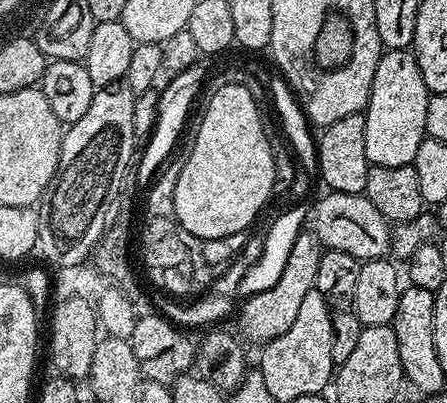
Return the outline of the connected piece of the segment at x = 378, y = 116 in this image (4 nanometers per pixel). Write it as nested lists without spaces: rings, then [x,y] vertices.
[[[405,49],[403,51],[390,51],[385,50],[381,54],[378,61],[378,69],[374,69],[374,81],[372,82],[372,88],[370,89],[370,97],[368,98],[368,105],[363,112],[364,120],[366,121],[366,157],[369,164],[373,167],[407,167],[415,164],[416,154],[418,153],[418,145],[426,137],[426,105],[428,104],[428,96],[430,92],[426,81],[422,81],[422,69],[418,69],[418,61],[415,54],[411,50]]]

